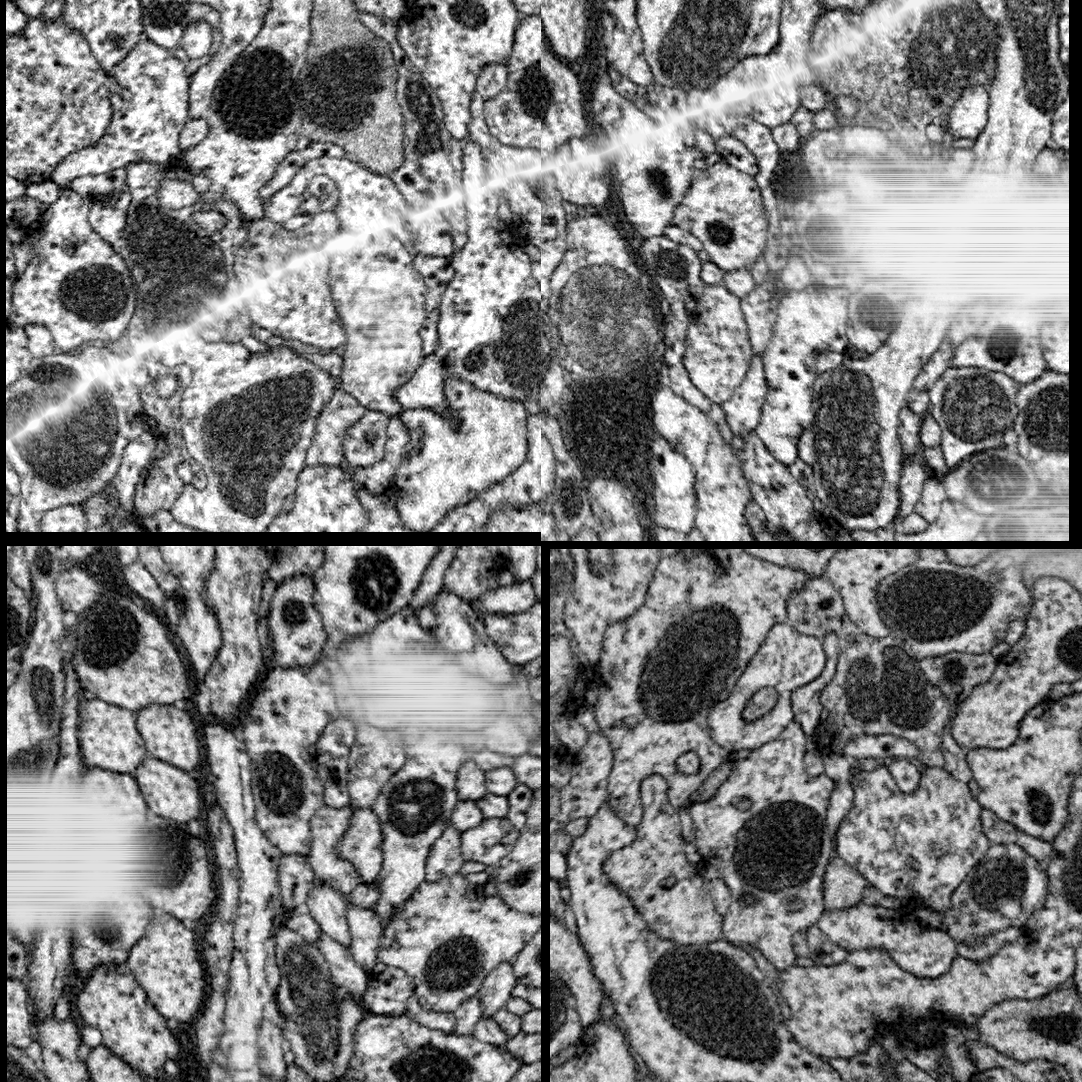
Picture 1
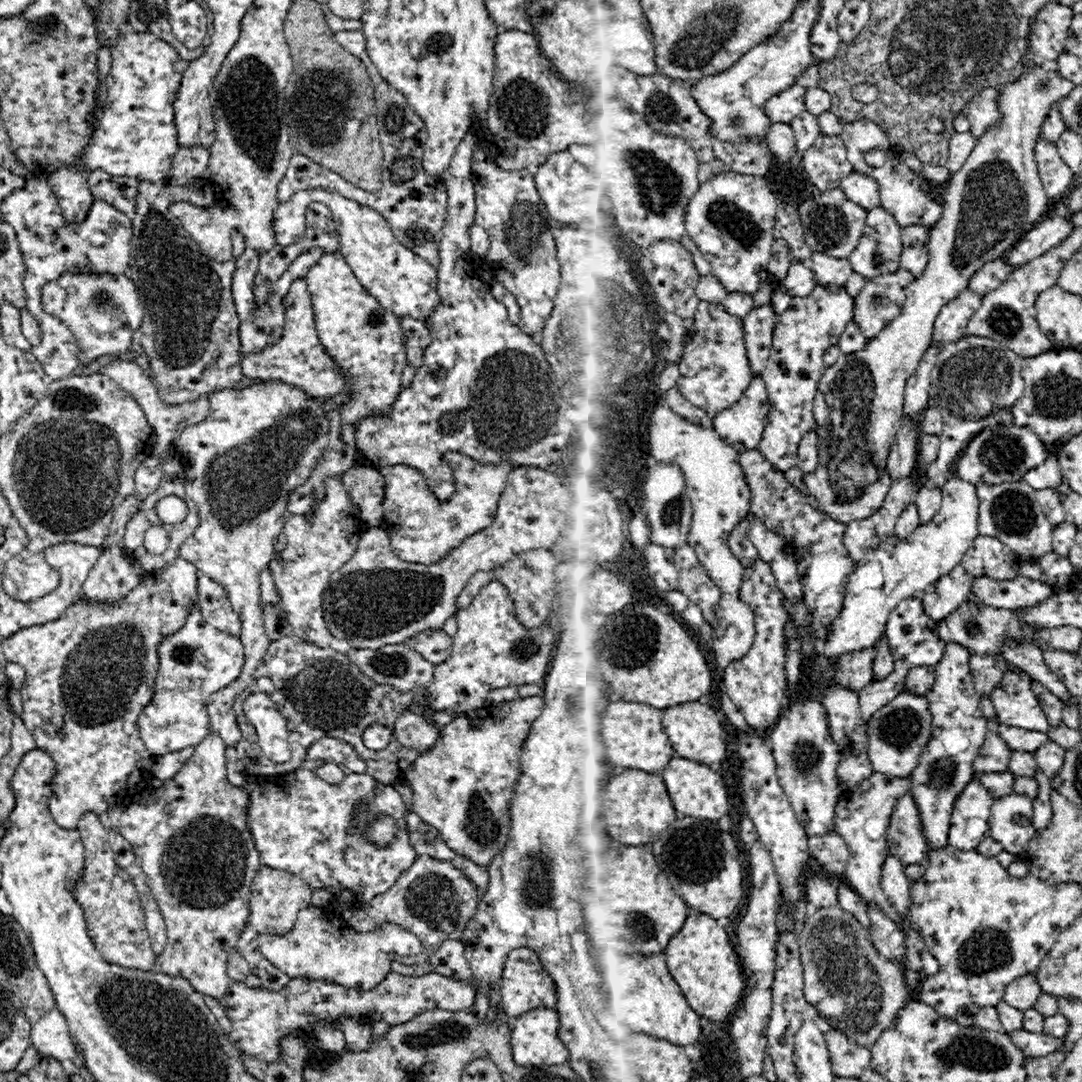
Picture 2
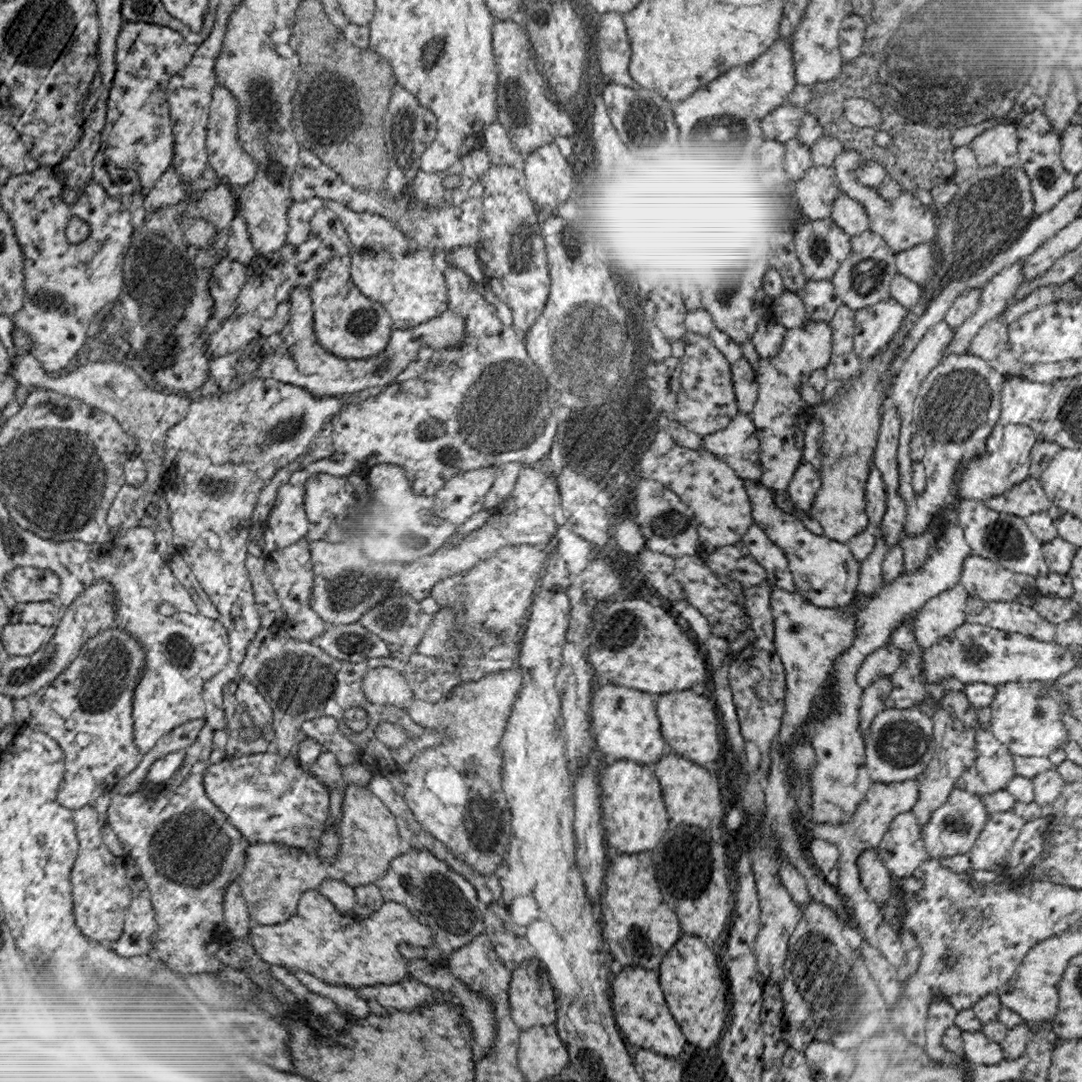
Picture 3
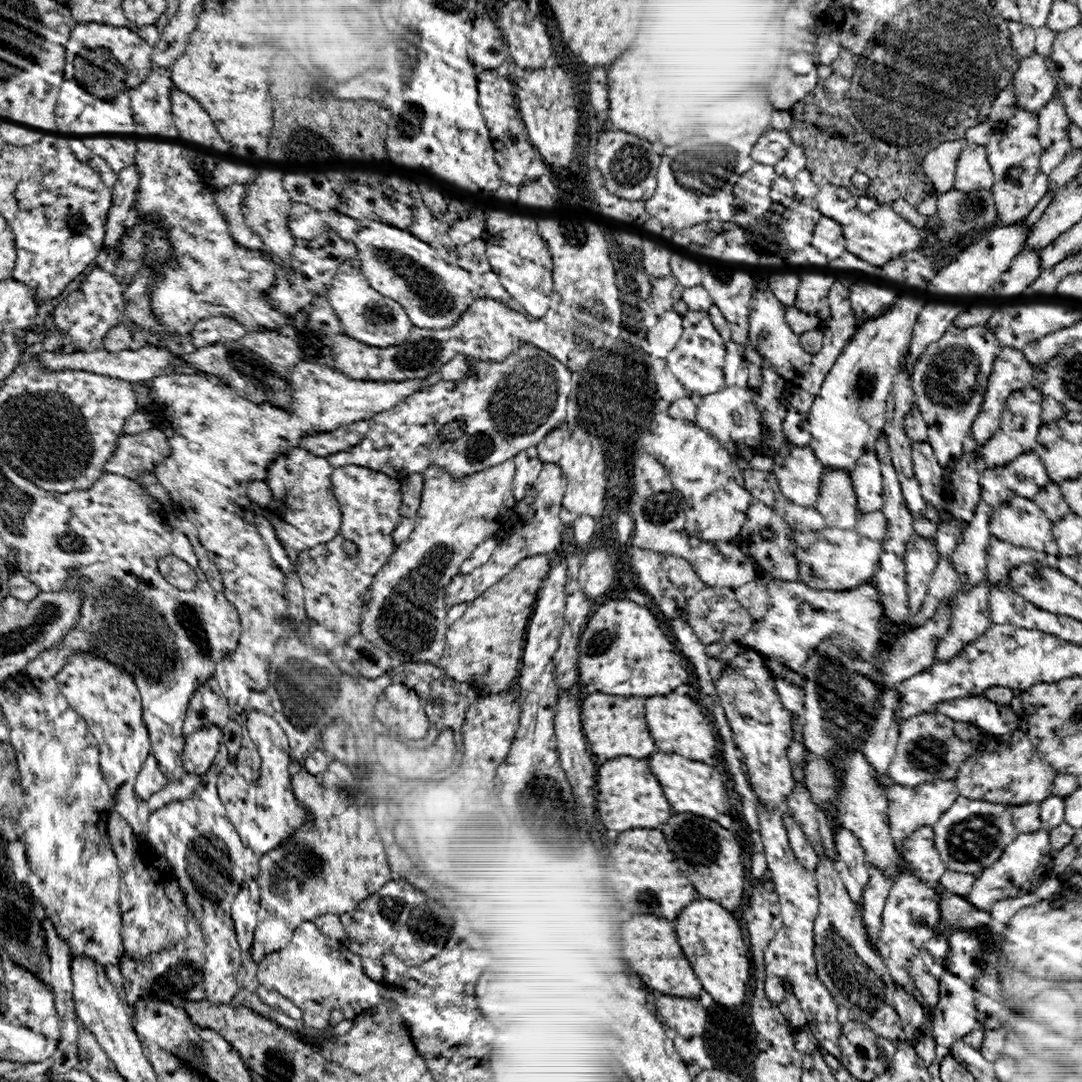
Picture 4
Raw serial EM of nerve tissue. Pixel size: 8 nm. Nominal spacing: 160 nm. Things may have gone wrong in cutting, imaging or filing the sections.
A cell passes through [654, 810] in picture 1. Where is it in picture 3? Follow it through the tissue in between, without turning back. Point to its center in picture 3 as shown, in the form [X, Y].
[102, 901]

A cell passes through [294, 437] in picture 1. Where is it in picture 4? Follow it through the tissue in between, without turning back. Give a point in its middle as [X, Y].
[219, 434]

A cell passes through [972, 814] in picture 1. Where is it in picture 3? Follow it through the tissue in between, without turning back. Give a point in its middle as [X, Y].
[270, 798]

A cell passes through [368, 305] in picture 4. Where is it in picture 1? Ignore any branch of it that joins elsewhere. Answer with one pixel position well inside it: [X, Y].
[380, 293]

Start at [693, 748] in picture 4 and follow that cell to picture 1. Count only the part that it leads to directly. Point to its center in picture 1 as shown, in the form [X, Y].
[170, 736]

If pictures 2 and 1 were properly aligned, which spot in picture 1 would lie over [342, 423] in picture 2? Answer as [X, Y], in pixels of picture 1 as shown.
[352, 372]

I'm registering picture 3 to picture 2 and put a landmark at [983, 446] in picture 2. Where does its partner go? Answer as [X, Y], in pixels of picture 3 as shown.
[970, 468]

